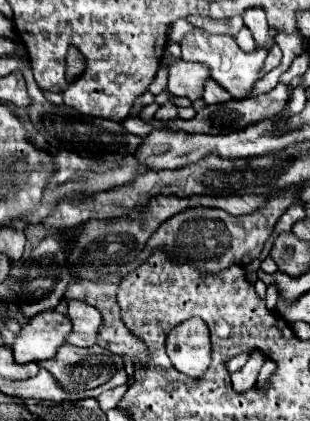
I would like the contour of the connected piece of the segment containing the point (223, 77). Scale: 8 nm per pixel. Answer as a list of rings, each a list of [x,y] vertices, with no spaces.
[[[200,29],[190,31],[188,35],[184,35],[184,39],[180,41],[182,47],[182,59],[184,61],[196,61],[196,63],[206,63],[210,67],[210,76],[215,76],[217,81],[226,91],[230,91],[236,99],[242,99],[258,81],[260,77],[260,67],[264,65],[264,59],[268,55],[266,49],[256,49],[252,53],[244,53],[240,51],[240,47],[236,45],[234,37],[230,35],[220,35],[220,39],[216,39],[210,33],[204,33]]]

